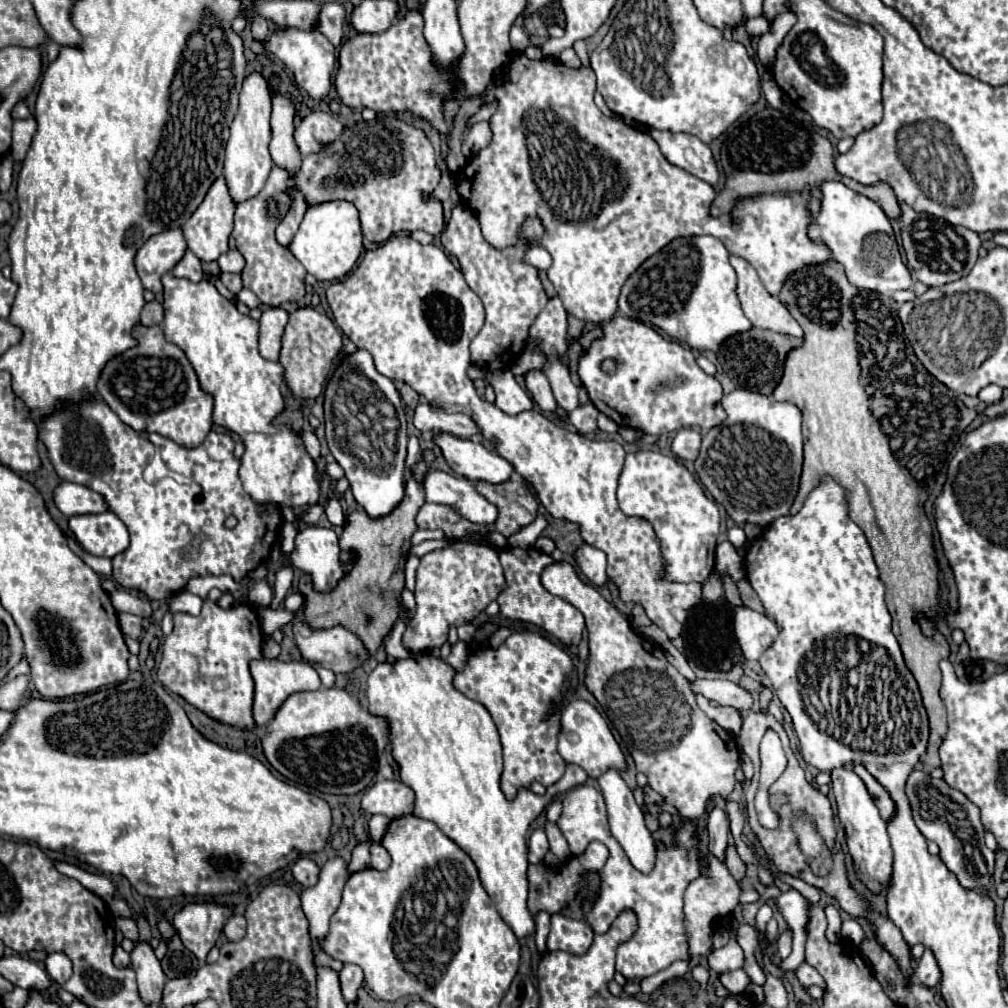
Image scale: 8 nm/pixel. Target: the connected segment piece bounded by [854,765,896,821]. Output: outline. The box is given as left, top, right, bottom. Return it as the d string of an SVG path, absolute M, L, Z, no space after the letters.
M854 765L854 773L864 781L866 789L870 791L872 799L876 801L876 807L880 809L880 815L884 821L890 821L896 815L896 803L892 801L890 793L864 769L864 765Z

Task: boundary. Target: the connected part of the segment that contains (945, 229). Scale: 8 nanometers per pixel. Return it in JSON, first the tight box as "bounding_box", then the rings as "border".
{"bounding_box":[900,203,982,287],"border":[[[900,203],[900,209],[902,209],[900,217],[902,247],[906,253],[906,261],[914,269],[920,283],[924,283],[926,287],[942,287],[970,273],[970,269],[978,259],[978,249],[982,245],[978,233],[962,225],[952,225],[928,213],[916,213],[912,207],[904,203]]]}

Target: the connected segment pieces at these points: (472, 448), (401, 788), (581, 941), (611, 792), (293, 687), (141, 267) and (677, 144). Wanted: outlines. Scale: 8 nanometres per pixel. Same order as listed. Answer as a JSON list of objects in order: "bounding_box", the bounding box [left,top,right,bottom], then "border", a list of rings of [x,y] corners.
[{"bounding_box":[436,435,514,483],"border":[[[438,435],[436,445],[442,449],[444,459],[450,469],[470,481],[504,483],[512,477],[514,467],[504,461],[498,453],[488,451],[484,445],[474,441],[464,441],[452,435]]]},{"bounding_box":[362,779,414,819],"border":[[[398,779],[376,781],[362,797],[362,809],[370,815],[382,813],[390,819],[410,815],[414,809],[414,791]]]},{"bounding_box":[548,913,592,955],"border":[[[562,913],[550,915],[550,935],[548,935],[548,951],[568,951],[574,955],[582,955],[592,945],[592,929],[578,919],[572,919]]]},{"bounding_box":[598,769,656,873],"border":[[[608,769],[606,773],[602,773],[598,777],[598,785],[600,791],[604,795],[606,801],[606,811],[608,811],[608,823],[610,823],[610,831],[616,837],[616,841],[622,845],[622,849],[626,851],[630,863],[642,871],[648,873],[654,867],[654,859],[656,859],[656,847],[654,847],[654,839],[650,835],[650,831],[644,825],[644,813],[642,809],[636,805],[632,789],[624,783],[624,779],[620,777],[620,773],[616,769]]]},{"bounding_box":[250,659,322,725],"border":[[[260,659],[260,661],[252,661],[250,663],[250,671],[256,683],[256,695],[254,695],[254,719],[258,725],[266,725],[268,721],[272,721],[272,717],[276,715],[276,709],[280,709],[280,705],[298,691],[316,691],[322,687],[322,681],[316,673],[314,667],[306,665],[306,663],[284,663],[280,659]]]},{"bounding_box":[136,227,186,293],"border":[[[180,227],[152,235],[136,255],[136,269],[144,289],[160,293],[162,275],[170,273],[172,267],[184,257],[184,253],[186,239]]]},{"bounding_box":[650,131,718,185],"border":[[[650,131],[650,135],[660,145],[664,157],[672,165],[692,173],[694,177],[710,185],[718,183],[718,169],[712,151],[696,135],[672,133],[672,131]]]}]

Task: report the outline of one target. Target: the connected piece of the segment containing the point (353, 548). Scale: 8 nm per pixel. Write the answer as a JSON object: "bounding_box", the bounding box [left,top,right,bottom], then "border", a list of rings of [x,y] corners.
{"bounding_box":[300,449,434,655],"border":[[[428,449],[422,453],[422,459],[414,465],[412,476],[405,483],[405,493],[400,505],[384,515],[384,517],[368,517],[364,511],[354,511],[348,515],[344,533],[340,537],[340,557],[342,561],[354,559],[350,573],[346,573],[334,591],[318,593],[312,587],[312,579],[304,573],[300,577],[300,593],[306,599],[304,615],[306,623],[314,629],[328,629],[334,625],[344,625],[352,633],[356,633],[364,645],[368,655],[374,655],[382,645],[382,637],[392,629],[398,619],[400,595],[404,591],[404,567],[408,561],[410,537],[416,531],[416,513],[425,503],[424,477],[430,471],[434,461],[434,453]]]}

